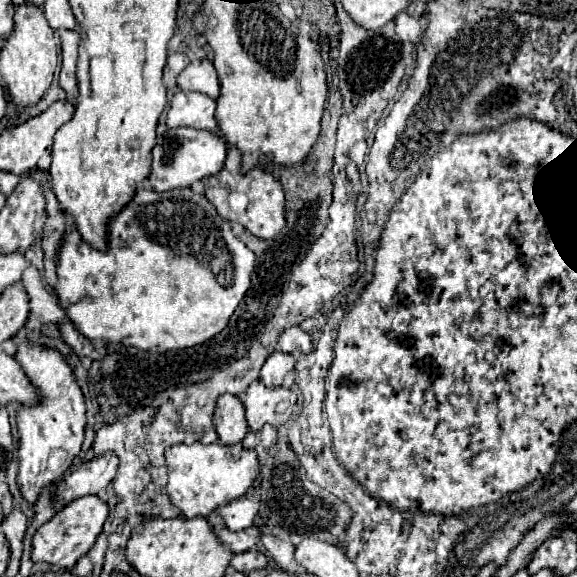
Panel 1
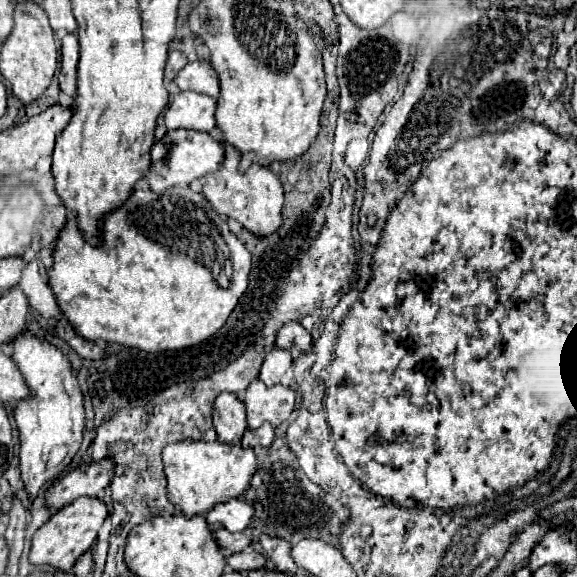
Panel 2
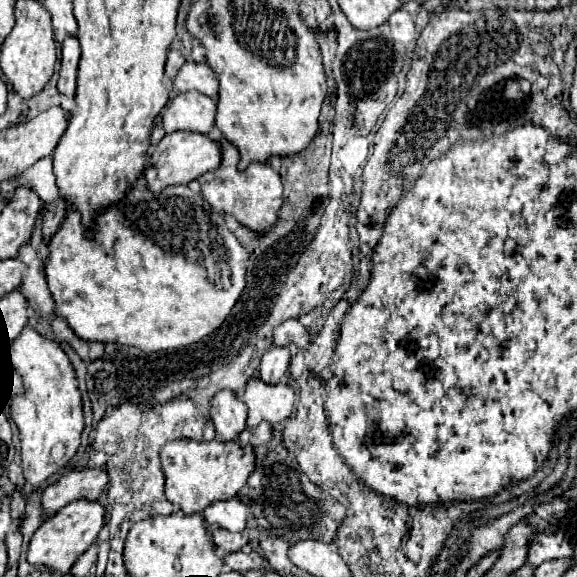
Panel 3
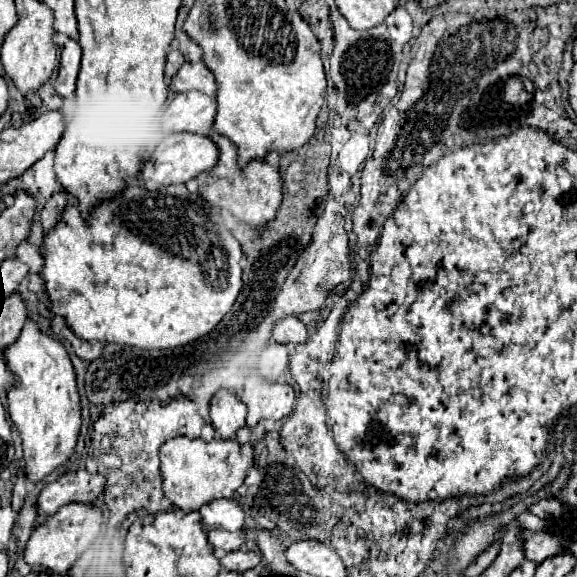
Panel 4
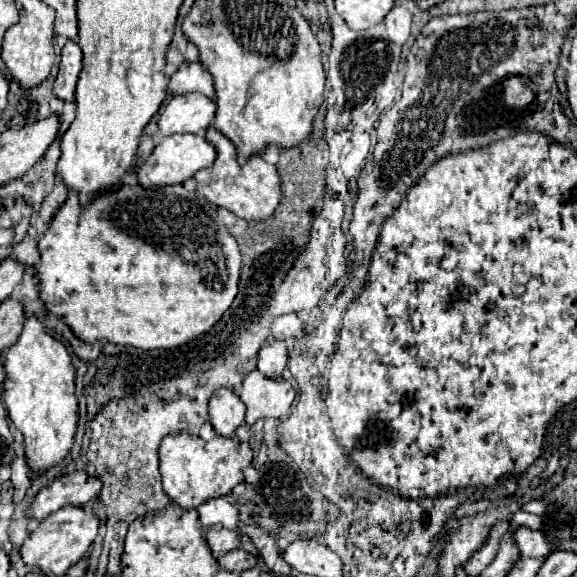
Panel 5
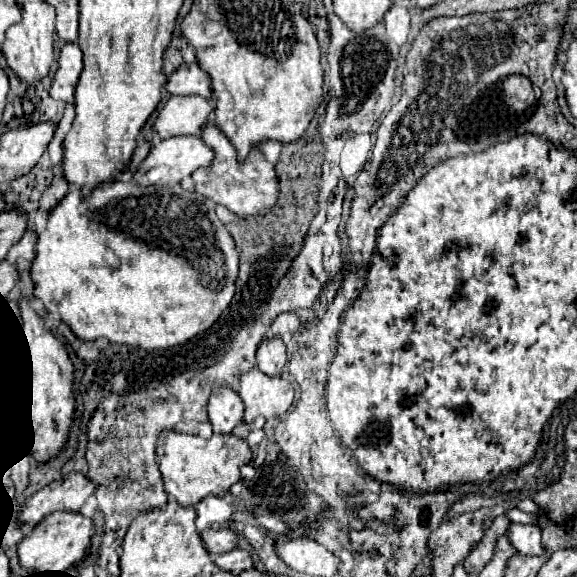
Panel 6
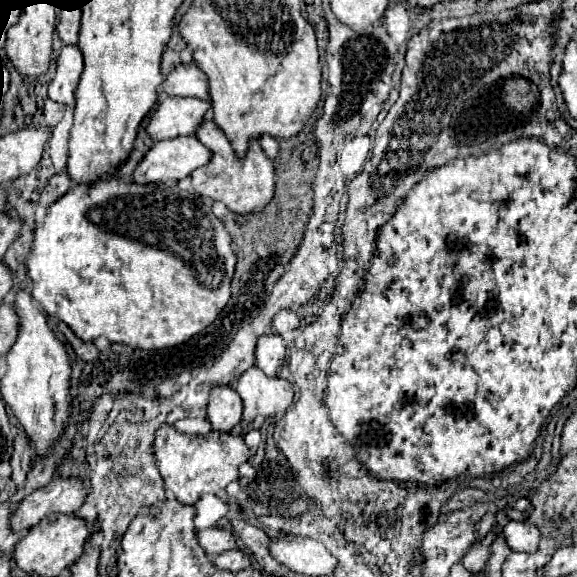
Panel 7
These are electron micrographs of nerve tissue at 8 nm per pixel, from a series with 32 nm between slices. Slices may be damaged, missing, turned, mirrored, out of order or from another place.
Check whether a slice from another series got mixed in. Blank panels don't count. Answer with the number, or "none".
none

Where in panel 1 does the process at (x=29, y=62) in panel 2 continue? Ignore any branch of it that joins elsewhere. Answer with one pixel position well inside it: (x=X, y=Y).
(x=27, y=62)

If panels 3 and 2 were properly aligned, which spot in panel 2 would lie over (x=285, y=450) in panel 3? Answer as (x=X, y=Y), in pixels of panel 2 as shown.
(x=285, y=450)

